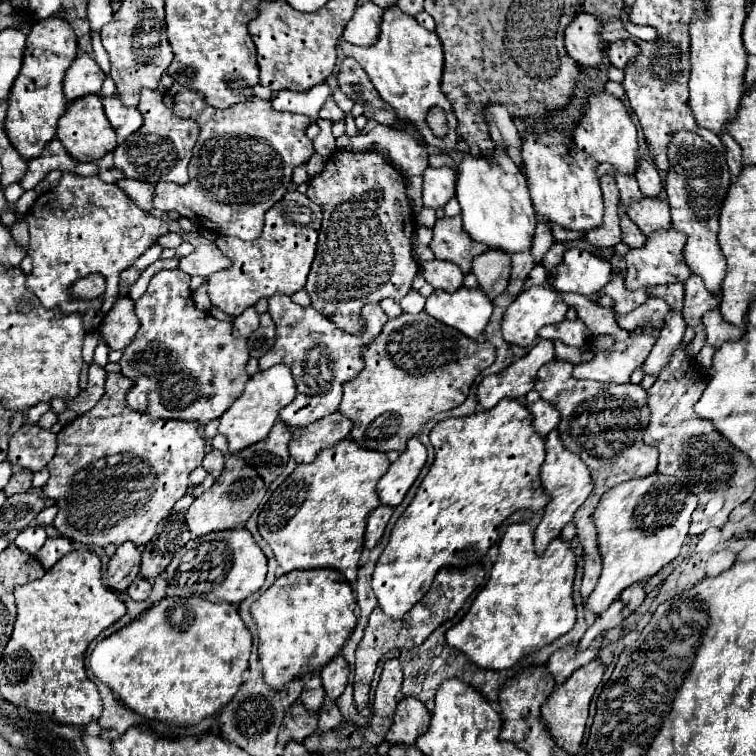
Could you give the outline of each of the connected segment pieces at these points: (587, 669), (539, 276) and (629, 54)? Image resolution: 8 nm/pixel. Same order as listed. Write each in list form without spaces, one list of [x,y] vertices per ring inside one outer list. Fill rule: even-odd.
[[[593,660],[589,664],[585,664],[583,668],[579,668],[577,672],[573,672],[561,686],[557,686],[551,696],[543,702],[541,706],[541,718],[547,724],[547,730],[551,732],[555,744],[567,752],[577,754],[581,740],[583,740],[583,732],[585,732],[585,724],[587,724],[587,714],[589,714],[589,702],[591,696],[595,692],[595,688],[599,686],[601,678],[603,678],[605,666],[601,664],[601,660]]]
[[[539,264],[539,266],[535,266],[531,272],[529,272],[529,276],[527,276],[527,280],[525,280],[525,284],[523,284],[523,288],[527,290],[527,288],[531,288],[531,286],[543,286],[543,284],[547,284],[547,270]]]
[[[619,40],[619,42],[611,42],[611,44],[607,46],[605,54],[607,54],[607,58],[611,60],[613,66],[625,68],[627,62],[629,62],[635,54],[639,54],[639,48],[637,48],[637,44],[635,44],[633,40]]]

